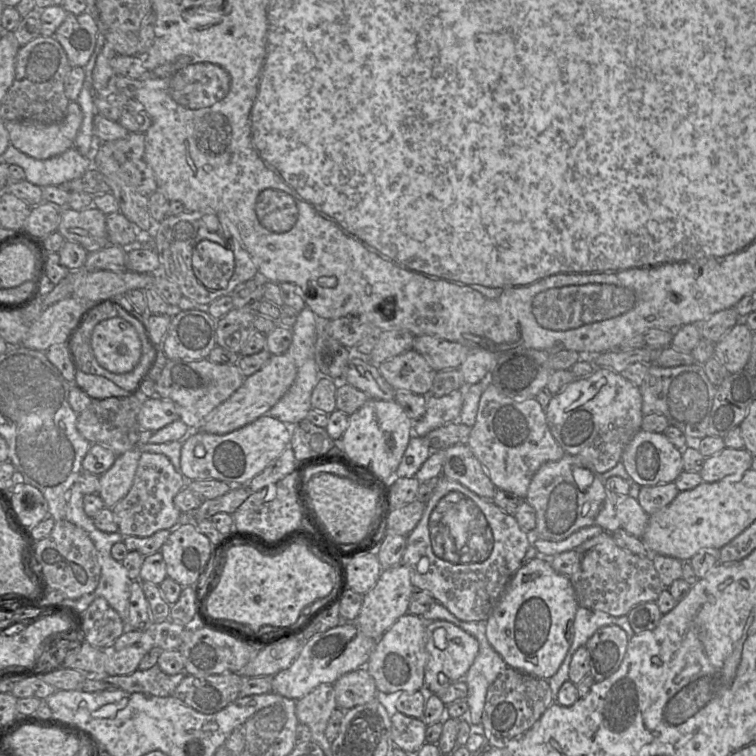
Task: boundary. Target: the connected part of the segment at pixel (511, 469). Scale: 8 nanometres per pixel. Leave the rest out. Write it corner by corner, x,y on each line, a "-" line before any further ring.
492,383
486,386
480,397
476,422
471,427
467,445
483,465
497,489
511,492
523,500
535,472
546,462
560,460
566,454
552,436
545,410
535,397
514,400
499,392

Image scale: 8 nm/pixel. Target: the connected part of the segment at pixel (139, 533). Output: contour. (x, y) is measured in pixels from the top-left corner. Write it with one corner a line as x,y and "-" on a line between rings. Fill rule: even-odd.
141,453
130,490
111,508
118,532
123,536
148,537
160,530
174,529
183,520
183,514
174,505
174,497
185,486
183,474
175,471
165,455

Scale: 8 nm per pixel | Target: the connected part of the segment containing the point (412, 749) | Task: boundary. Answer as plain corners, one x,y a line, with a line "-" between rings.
391,711
392,740
396,747
415,755
426,743
427,725
420,718

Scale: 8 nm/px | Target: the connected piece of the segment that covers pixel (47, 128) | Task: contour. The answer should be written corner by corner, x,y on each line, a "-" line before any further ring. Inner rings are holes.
70,101
65,118
55,124
37,121
6,121
10,143
35,159
48,159
75,146
83,122
83,113
76,101

